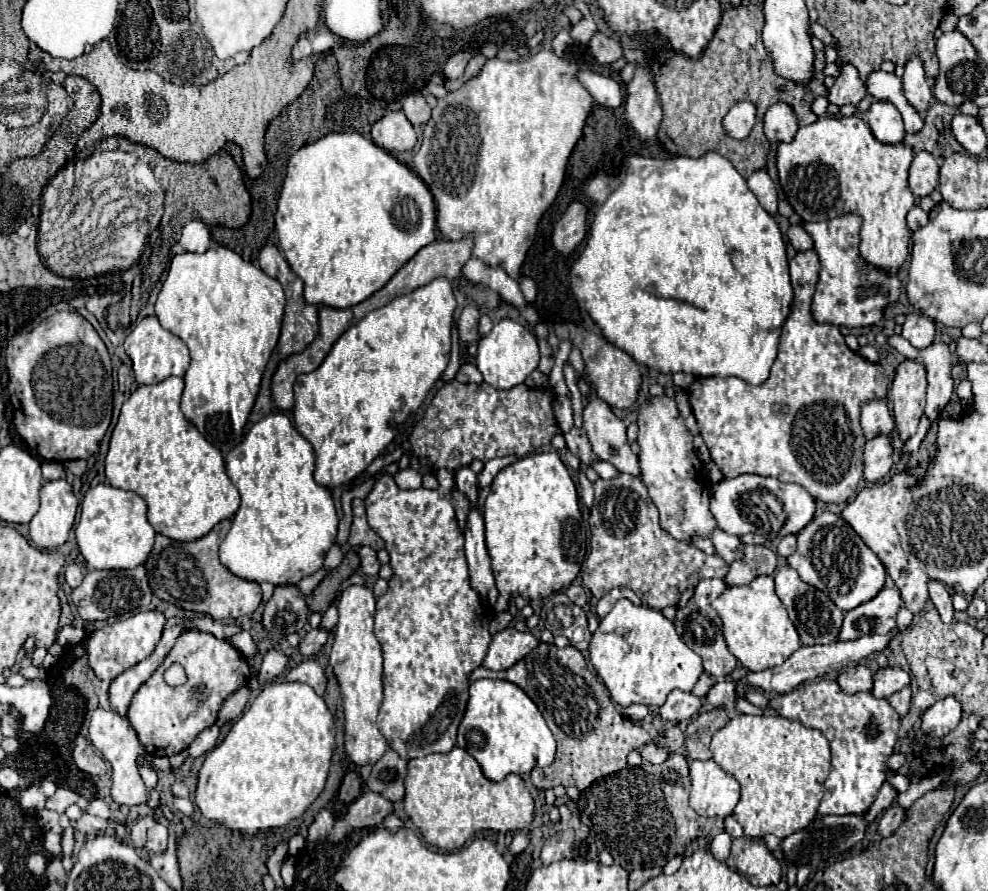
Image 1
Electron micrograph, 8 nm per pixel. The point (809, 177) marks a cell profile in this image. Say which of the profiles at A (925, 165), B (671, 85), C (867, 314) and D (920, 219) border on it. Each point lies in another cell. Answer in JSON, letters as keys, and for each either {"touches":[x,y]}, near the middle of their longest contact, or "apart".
{"A":{"touches":[907,178]},"B":{"touches":[809,123]},"C":{"touches":[859,240]},"D":{"touches":[906,216]}}

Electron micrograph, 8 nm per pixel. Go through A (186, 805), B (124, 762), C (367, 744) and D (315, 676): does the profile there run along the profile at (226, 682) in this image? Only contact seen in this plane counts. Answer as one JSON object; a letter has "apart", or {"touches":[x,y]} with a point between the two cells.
{"A":"apart","B":{"touches":[136,732]},"C":"apart","D":"apart"}

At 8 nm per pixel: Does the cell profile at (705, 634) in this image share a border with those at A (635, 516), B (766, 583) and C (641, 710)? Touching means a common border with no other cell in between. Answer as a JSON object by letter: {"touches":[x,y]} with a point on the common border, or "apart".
{"A":{"touches":[708,578]},"B":{"touches":[722,626]},"C":"apart"}

